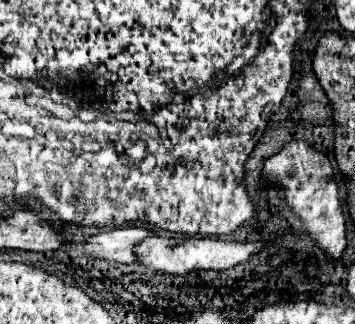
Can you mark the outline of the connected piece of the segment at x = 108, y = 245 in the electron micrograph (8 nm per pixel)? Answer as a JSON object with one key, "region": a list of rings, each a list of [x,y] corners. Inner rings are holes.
{"region":[[[124,227],[108,233],[98,233],[84,241],[84,251],[90,257],[106,259],[114,263],[134,263],[136,253],[136,241],[144,241],[144,237],[156,235],[152,229],[144,227]]]}

